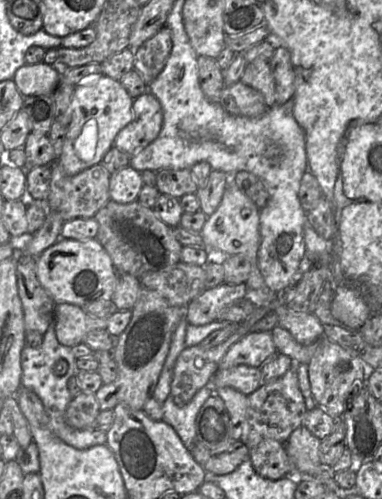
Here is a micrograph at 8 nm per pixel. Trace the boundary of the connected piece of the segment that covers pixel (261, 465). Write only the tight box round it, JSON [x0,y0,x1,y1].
[248,440,292,480]

